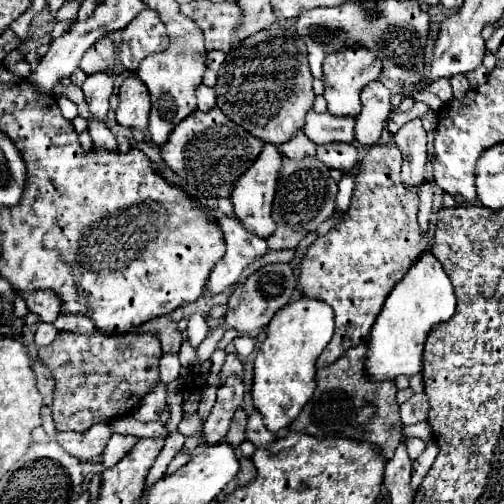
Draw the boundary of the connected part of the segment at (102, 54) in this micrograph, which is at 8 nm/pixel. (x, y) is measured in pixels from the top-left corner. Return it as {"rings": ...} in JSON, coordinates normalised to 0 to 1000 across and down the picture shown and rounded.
{"rings":[[[202,75],[190,87],[183,87],[183,95],[175,95],[175,103],[163,111],[159,119],[159,135],[171,147],[183,143],[214,143],[226,135],[234,111],[230,111],[230,91],[218,75]]]}

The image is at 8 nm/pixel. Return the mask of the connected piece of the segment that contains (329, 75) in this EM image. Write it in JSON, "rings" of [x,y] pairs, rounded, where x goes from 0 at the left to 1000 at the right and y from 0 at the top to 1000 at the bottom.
{"rings":[[[690,95],[655,107],[643,119],[643,194],[651,202],[651,222],[663,230],[710,230],[714,226],[714,179],[738,163],[750,159],[758,139],[754,115],[746,115],[726,95]]]}

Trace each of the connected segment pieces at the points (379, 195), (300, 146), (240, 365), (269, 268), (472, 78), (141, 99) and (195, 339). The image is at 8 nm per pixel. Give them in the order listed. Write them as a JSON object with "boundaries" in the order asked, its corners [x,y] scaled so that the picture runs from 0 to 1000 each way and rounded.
{"boundaries":[[[[742,286],[722,310],[722,317],[714,321],[702,385],[690,413],[690,433],[675,437],[647,468],[627,472],[599,512],[595,524],[599,583],[655,603],[667,635],[667,655],[659,675],[627,714],[631,730],[655,726],[690,690],[730,675],[730,659],[738,655],[738,643],[754,623],[754,611],[766,587],[774,583],[778,567],[810,540],[810,532],[833,512],[837,500],[853,496],[853,472],[833,456],[825,437],[829,385],[821,377],[810,377],[794,357],[794,329],[798,329],[798,306],[790,294],[766,294],[762,286]]],[[[595,258],[587,262],[587,270],[575,282],[563,282],[552,290],[556,302],[579,317],[599,317],[607,310],[627,310],[627,286],[619,286],[619,278],[611,278],[611,270]]],[[[448,702],[448,714],[444,714],[444,722],[440,722],[440,734],[437,734],[437,766],[444,762],[444,754],[452,750],[452,746],[476,746],[480,750],[480,742],[484,742],[484,718],[480,714],[472,714],[472,706],[468,702]]],[[[528,524],[508,536],[484,563],[472,563],[452,591],[452,619],[444,627],[448,651],[468,651],[476,663],[504,663],[516,651],[528,651],[540,623],[575,599],[587,567],[583,540],[575,524]]],[[[952,131],[952,135],[937,139],[937,143],[929,143],[929,147],[925,147],[925,155],[929,155],[935,175],[944,175],[952,171],[952,167],[960,167],[960,163],[964,163],[964,135],[960,135],[960,131]]],[[[270,147],[250,151],[234,190],[238,190],[238,206],[230,218],[230,238],[242,250],[290,258],[294,222],[298,222],[298,190],[294,190],[294,175],[286,175],[286,163]]],[[[385,623],[373,633],[369,657],[377,683],[389,692],[395,683],[409,671],[415,651],[403,627]]]]}

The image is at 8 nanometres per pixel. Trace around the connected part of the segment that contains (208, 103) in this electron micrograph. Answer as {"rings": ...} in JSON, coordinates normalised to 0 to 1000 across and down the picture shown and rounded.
{"rings":[[[397,167],[389,175],[389,194],[393,194],[393,218],[397,222],[413,222],[413,218],[421,218],[429,210],[429,187],[425,187],[425,179],[413,175],[413,171],[405,171],[405,167]]]}

